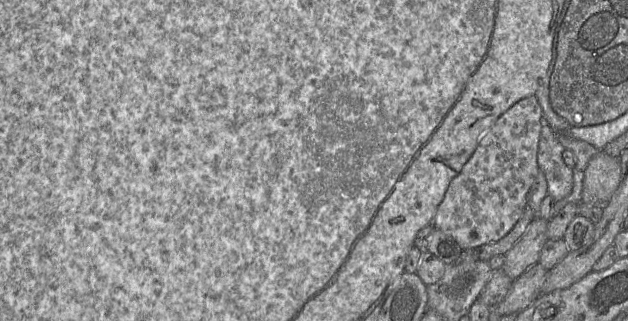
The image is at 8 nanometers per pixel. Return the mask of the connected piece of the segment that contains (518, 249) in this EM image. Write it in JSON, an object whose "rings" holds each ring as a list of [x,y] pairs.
{"rings":[[[536,216],[519,241],[506,252],[501,269],[513,281],[538,263],[542,248],[548,240],[548,222],[549,220]]]}

